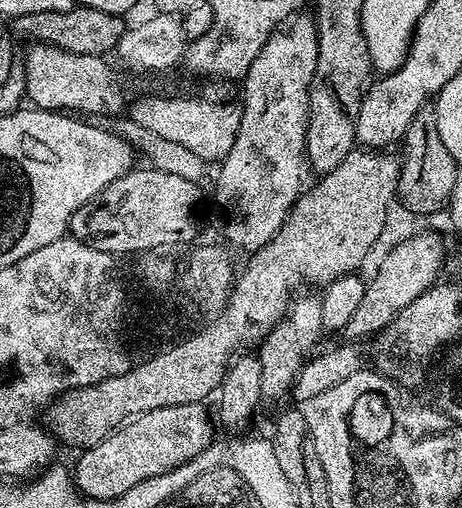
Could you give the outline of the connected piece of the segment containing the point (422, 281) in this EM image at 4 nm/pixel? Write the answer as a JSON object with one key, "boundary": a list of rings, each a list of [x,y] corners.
{"boundary":[[[417,233],[414,237],[405,237],[394,249],[385,253],[385,258],[377,265],[373,278],[368,278],[363,299],[356,309],[355,315],[345,325],[344,336],[349,339],[369,337],[385,329],[392,323],[394,316],[400,309],[405,309],[407,303],[415,303],[425,289],[438,284],[437,272],[445,261],[445,245],[437,233]]]}

